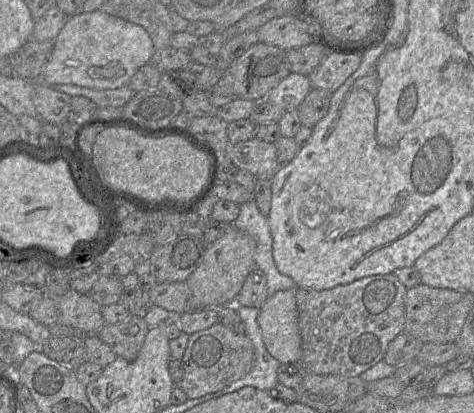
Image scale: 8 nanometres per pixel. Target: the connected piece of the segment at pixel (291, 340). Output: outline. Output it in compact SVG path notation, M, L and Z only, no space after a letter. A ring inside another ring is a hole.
M296 289L275 292L259 310L258 325L268 352L280 363L301 363Z

